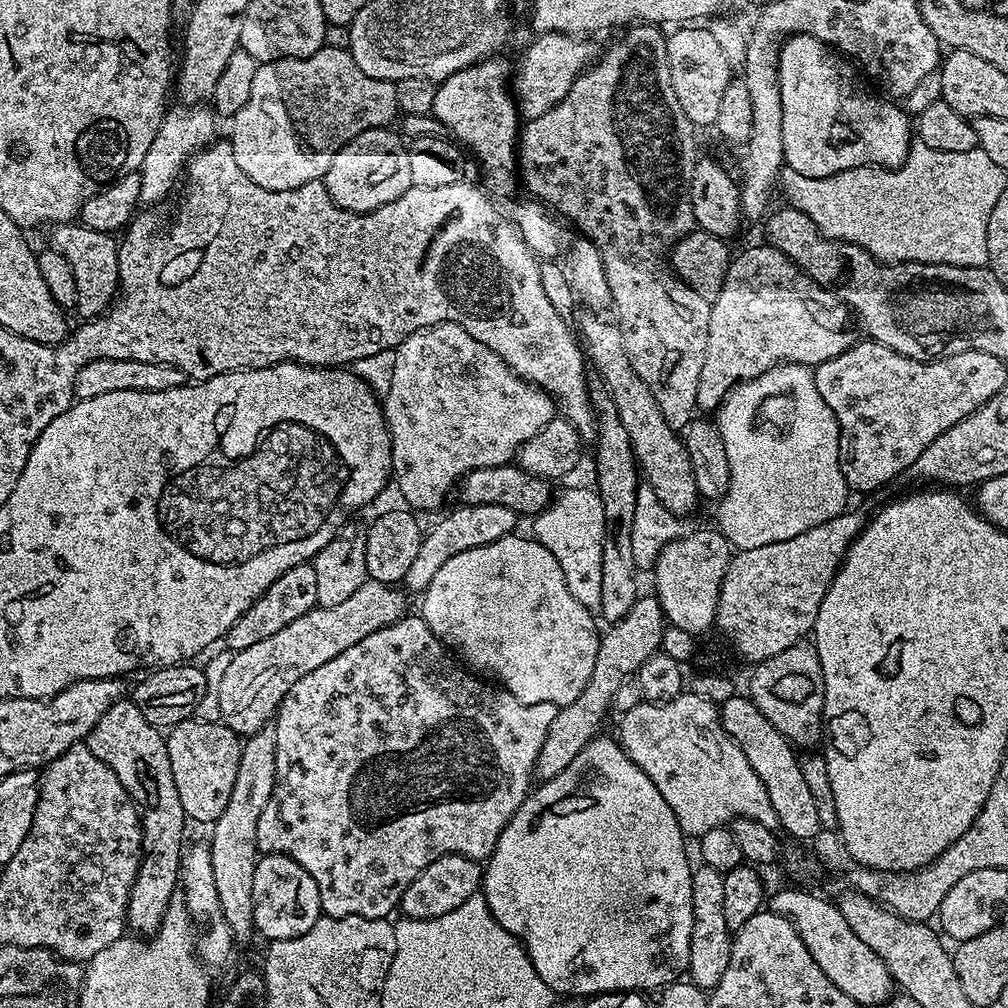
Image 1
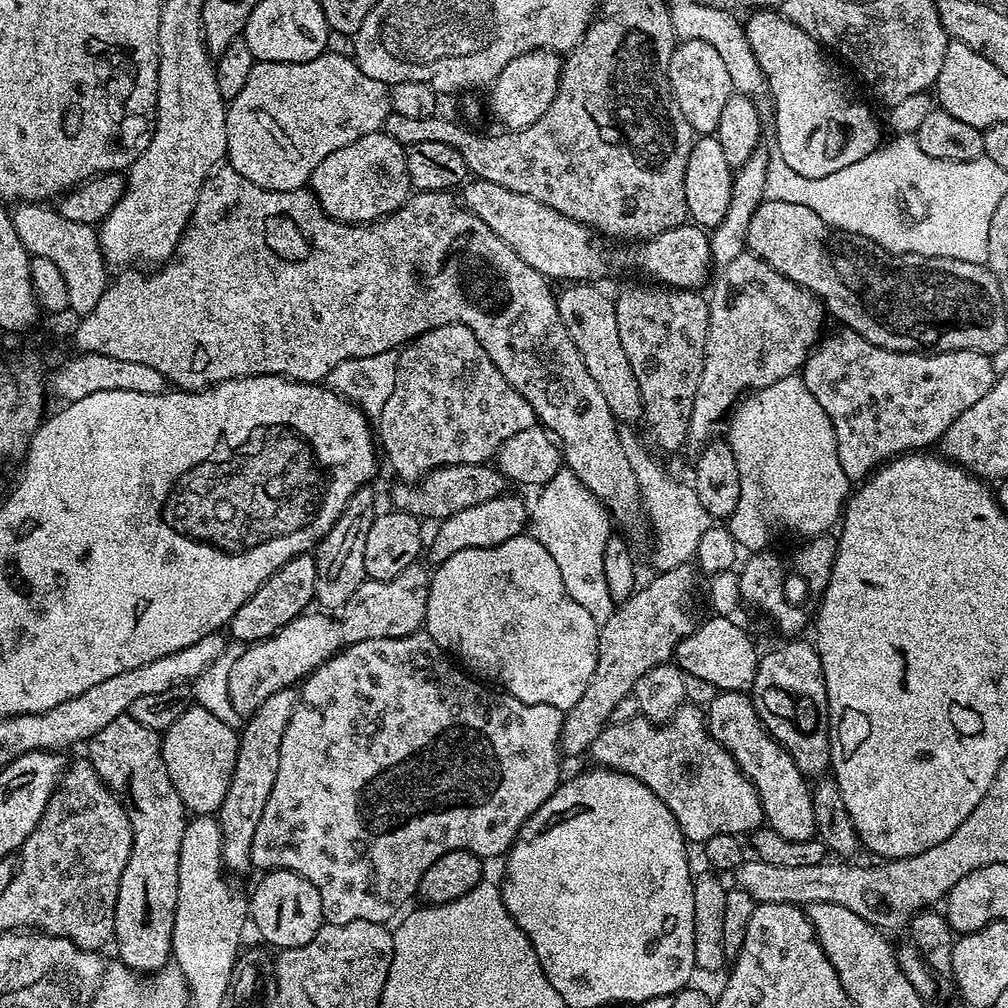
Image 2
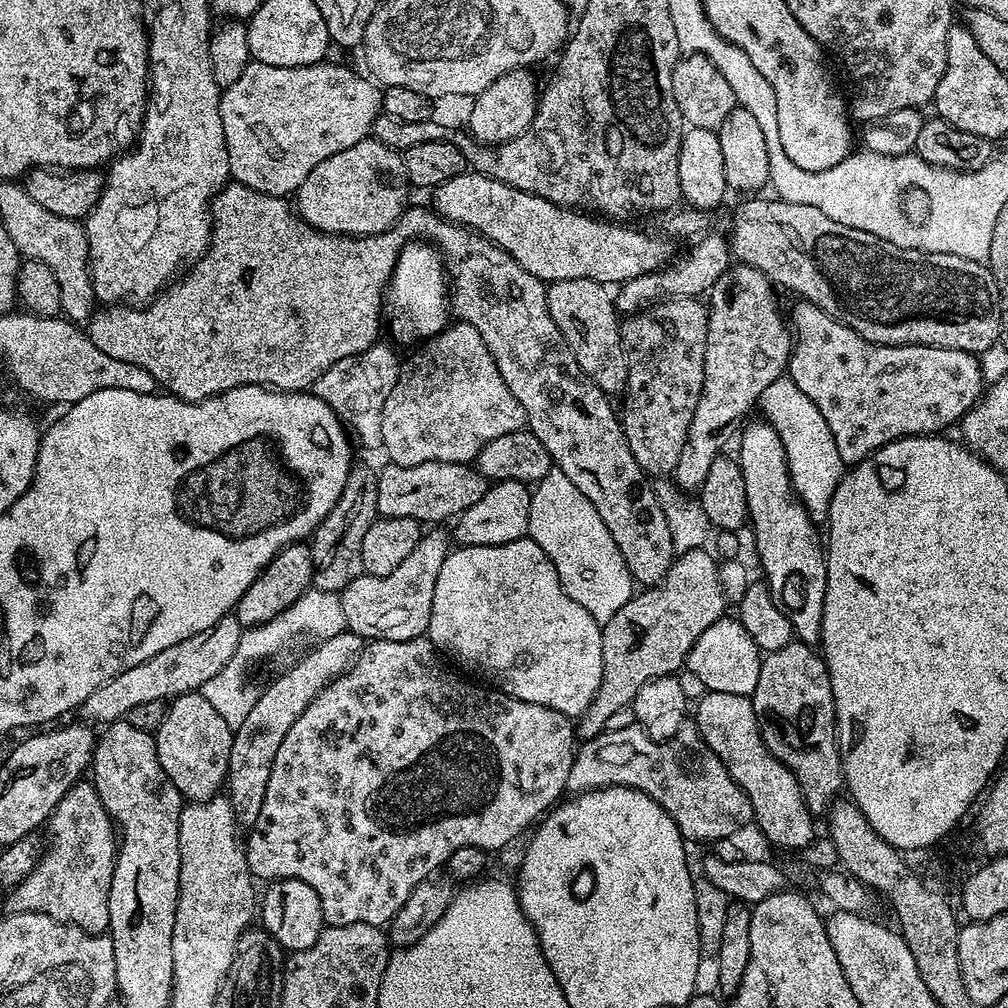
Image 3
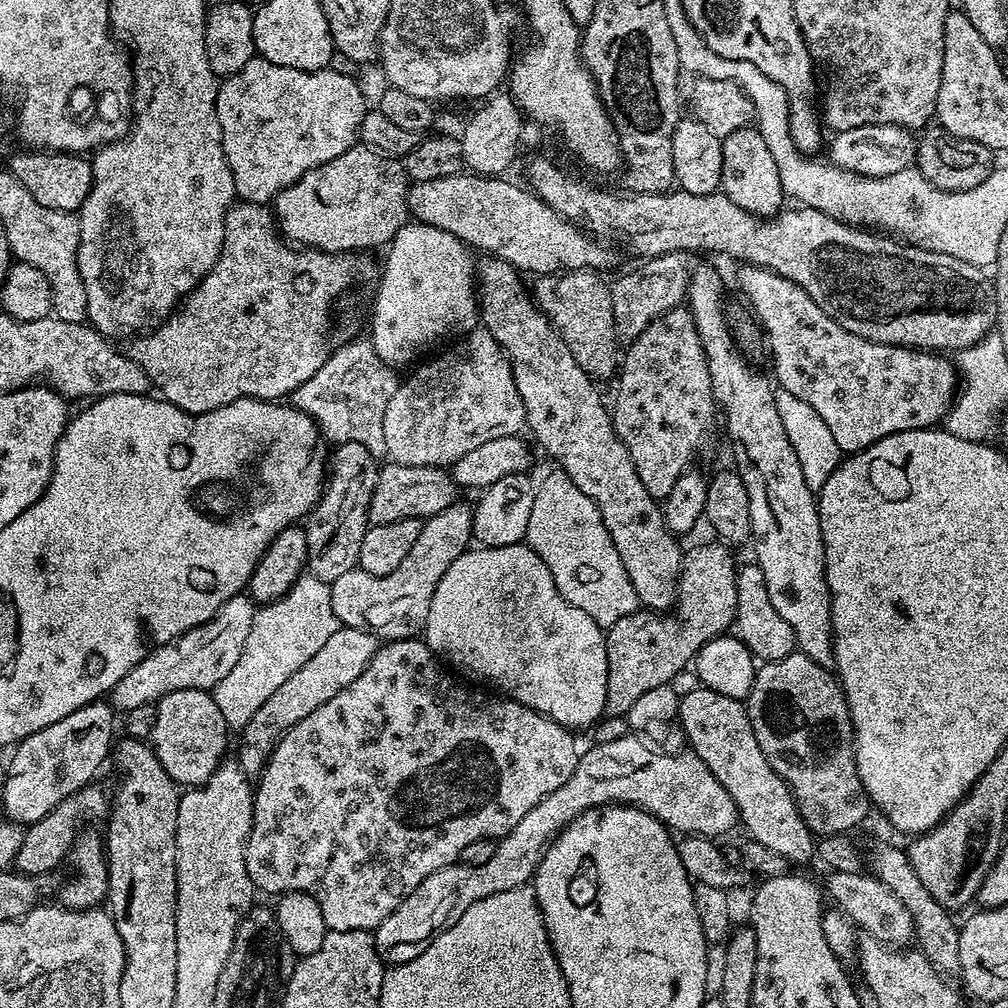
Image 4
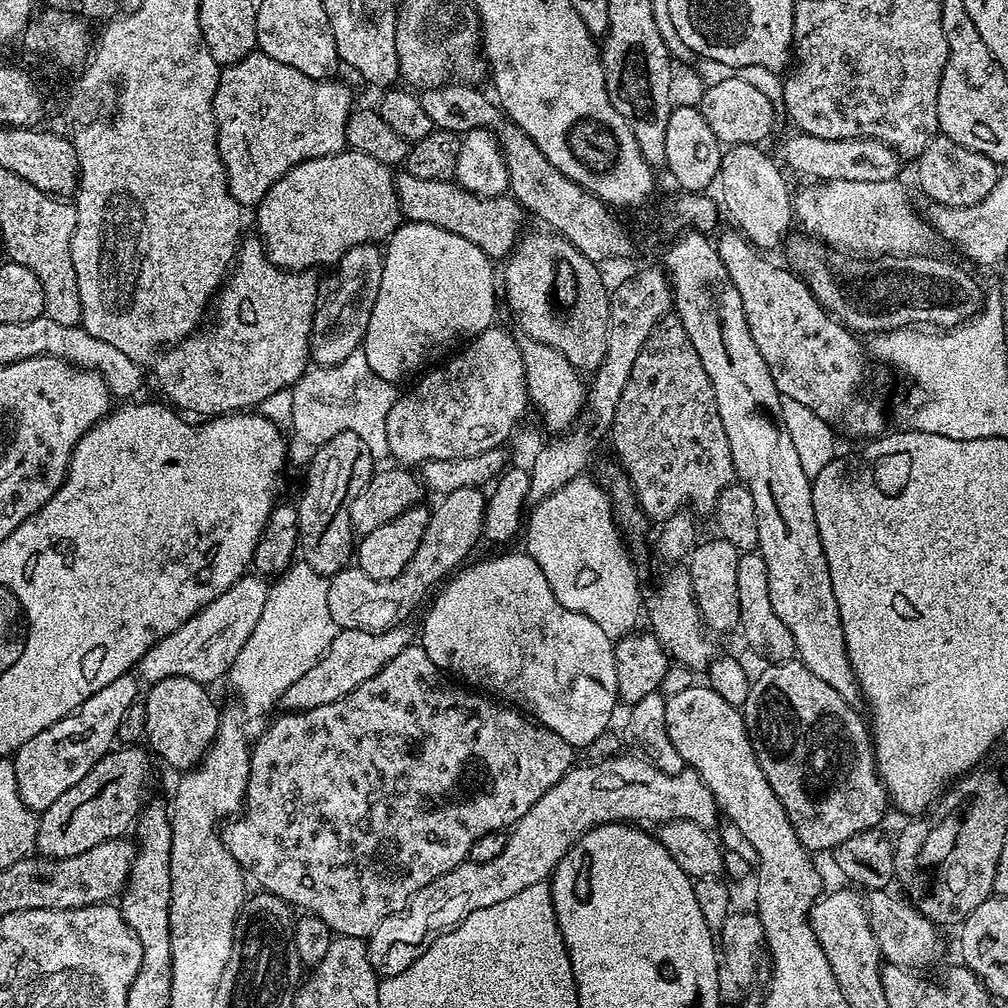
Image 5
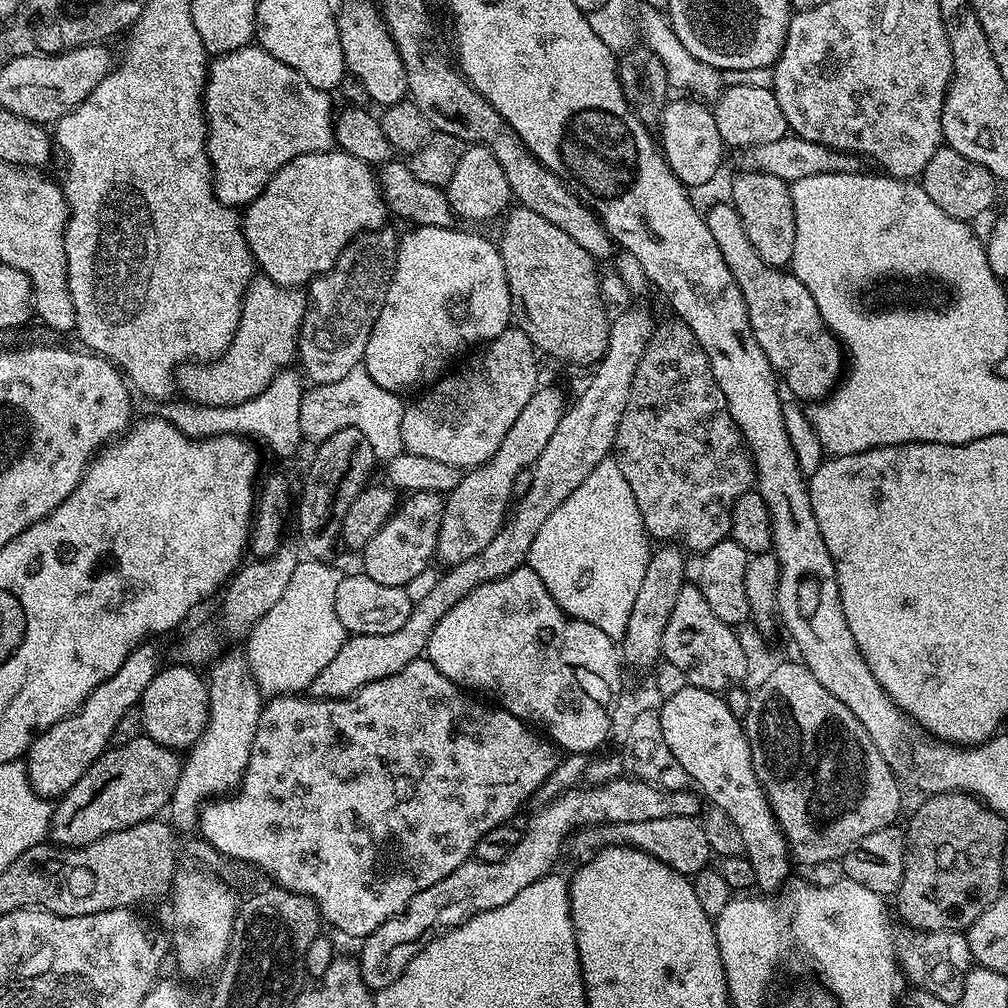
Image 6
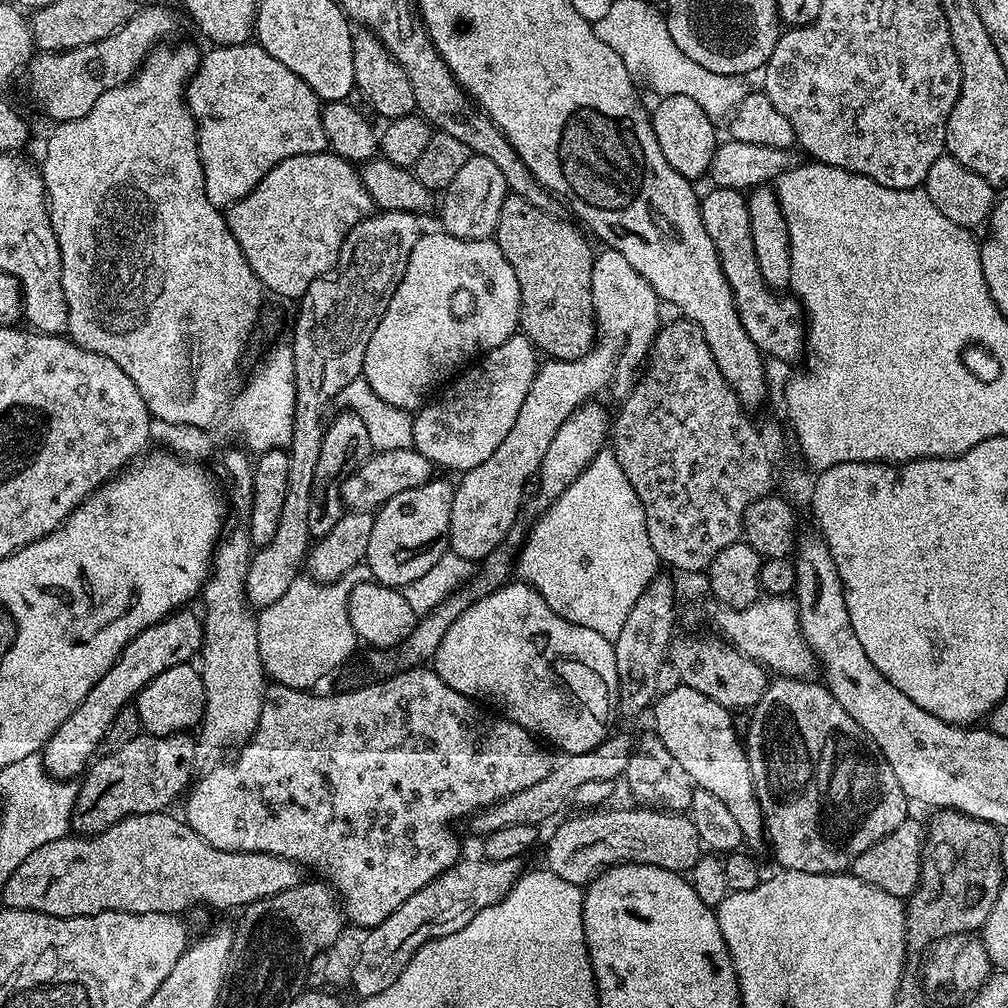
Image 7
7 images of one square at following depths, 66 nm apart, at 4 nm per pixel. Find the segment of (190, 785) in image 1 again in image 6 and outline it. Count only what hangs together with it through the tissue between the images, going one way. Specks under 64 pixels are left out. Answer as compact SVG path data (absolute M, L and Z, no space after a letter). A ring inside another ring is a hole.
M179 662L173 664L173 668L164 666L156 673L138 707L144 723L143 735L167 748L188 750L198 742L208 721L208 685L195 667Z

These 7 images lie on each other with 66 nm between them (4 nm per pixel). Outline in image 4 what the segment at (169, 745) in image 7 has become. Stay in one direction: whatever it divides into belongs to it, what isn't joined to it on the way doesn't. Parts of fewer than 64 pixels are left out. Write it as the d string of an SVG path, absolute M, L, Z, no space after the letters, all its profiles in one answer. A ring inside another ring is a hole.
M93 782L82 790L70 794L70 798L66 798L61 804L54 806L54 810L50 814L46 814L46 818L27 825L23 829L21 848L18 850L14 861L15 871L24 876L38 877L52 874L52 871L63 860L65 863L66 857L72 851L72 845L76 843L76 837L81 835L82 829L85 827L85 825L83 826L84 822L100 819L103 821L109 815L109 793L104 793L98 785L99 783Z

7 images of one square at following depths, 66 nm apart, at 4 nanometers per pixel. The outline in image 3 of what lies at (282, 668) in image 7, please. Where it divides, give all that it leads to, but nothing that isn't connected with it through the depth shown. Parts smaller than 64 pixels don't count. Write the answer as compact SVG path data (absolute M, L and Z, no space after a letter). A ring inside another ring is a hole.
M313 586L306 594L302 594L302 598L298 598L298 602L294 602L294 606L290 606L282 614L278 614L278 618L270 618L270 622L266 622L262 626L243 629L238 642L238 650L234 650L234 658L230 658L230 662L226 662L226 666L218 674L214 674L214 678L210 678L210 682L202 685L199 693L206 698L206 702L210 702L210 706L214 706L214 710L218 710L221 718L231 724L233 729L242 726L242 721L245 720L246 714L250 714L250 706L254 706L258 695L258 688L248 684L248 664L256 664L259 660L268 660L271 656L280 656L283 652L290 651L295 644L302 643L303 640L312 640L308 642L329 640L334 638L334 634L345 631L347 626L346 614L342 610L339 595L334 592L323 592Z

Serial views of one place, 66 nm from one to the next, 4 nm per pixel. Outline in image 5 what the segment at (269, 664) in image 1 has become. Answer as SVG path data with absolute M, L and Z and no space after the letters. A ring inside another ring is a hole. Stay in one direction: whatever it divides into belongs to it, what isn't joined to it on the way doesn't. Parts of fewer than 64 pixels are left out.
M478 488L454 490L439 497L438 503L440 505L436 509L431 509L426 534L414 558L398 578L375 580L360 567L349 566L329 579L328 596L332 600L332 617L338 626L367 632L385 632L396 628L409 619L407 616L424 599L429 599L428 591L436 583L439 585L447 581L469 559L467 556L471 554L472 547L481 543L484 535L485 493Z

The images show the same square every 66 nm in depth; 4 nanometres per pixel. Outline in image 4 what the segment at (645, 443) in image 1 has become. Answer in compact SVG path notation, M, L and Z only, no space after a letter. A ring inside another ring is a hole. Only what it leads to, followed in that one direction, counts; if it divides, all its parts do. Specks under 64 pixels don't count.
M592 270L558 272L541 276L534 284L534 299L544 317L549 320L558 335L570 346L574 362L582 366L586 375L597 381L608 380L617 375L618 337L614 326L614 310L610 302L611 287L604 284L603 275Z

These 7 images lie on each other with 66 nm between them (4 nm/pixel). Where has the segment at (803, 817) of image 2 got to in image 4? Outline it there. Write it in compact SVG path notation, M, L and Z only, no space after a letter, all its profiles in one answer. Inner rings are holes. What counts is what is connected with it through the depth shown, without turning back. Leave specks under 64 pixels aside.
M703 686L694 690L694 694L686 694L680 697L680 714L678 717L679 727L682 729L682 736L688 739L687 747L695 752L702 762L722 782L726 794L734 798L734 806L739 823L744 824L748 831L747 835L751 839L757 840L766 850L774 850L792 862L793 865L799 866L804 864L808 859L814 856L814 834L802 822L802 814L798 814L798 806L792 797L792 791L786 786L786 782L766 762L766 754L762 754L762 746L758 746L758 738L754 738L754 726L750 726L748 709L741 701L734 698L726 698L726 694L718 694L714 690Z

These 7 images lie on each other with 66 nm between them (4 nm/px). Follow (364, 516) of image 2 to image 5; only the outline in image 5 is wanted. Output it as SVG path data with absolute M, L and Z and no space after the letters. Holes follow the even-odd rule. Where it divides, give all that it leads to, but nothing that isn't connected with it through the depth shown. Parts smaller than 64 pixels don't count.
M338 433L312 452L312 465L304 480L304 493L296 504L300 527L299 555L318 574L334 577L354 560L354 533L350 508L354 498L370 483L374 459L369 447L356 434Z

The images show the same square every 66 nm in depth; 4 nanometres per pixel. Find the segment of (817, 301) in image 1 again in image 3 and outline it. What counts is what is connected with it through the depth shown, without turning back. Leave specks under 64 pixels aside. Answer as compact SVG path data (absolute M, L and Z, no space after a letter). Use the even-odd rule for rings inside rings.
M741 263L723 272L710 290L712 304L708 314L702 394L690 422L688 444L682 446L682 458L678 458L674 473L681 493L695 493L702 482L706 482L710 462L714 462L723 449L720 447L724 440L716 435L735 420L742 419L751 408L755 409L761 390L787 373L794 333L785 313L784 316L780 313L775 291L772 279L762 274L762 270Z

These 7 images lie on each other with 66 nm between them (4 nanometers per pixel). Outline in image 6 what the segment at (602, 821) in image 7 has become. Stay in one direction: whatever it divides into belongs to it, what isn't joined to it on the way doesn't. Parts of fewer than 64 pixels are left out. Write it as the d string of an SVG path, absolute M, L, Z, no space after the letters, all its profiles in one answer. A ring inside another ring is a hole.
M690 816L650 818L646 822L625 824L597 824L585 826L571 837L573 844L583 854L595 854L609 846L631 846L649 852L665 869L673 868L680 876L694 878L713 863L714 853L706 840L706 830L699 819Z

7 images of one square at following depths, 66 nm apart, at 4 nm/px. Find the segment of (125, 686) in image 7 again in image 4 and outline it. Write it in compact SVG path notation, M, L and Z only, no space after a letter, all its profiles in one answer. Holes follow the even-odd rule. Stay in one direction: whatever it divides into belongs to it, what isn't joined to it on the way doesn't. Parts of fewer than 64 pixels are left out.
M97 702L87 704L74 714L66 714L62 722L54 722L34 734L30 734L25 740L19 741L15 745L16 753L12 756L12 761L8 764L8 773L4 776L4 805L2 811L15 825L27 826L46 818L70 794L82 790L88 784L97 779L96 771L104 764L104 759L109 759L110 753L114 748L112 740L112 716L114 709L111 703Z

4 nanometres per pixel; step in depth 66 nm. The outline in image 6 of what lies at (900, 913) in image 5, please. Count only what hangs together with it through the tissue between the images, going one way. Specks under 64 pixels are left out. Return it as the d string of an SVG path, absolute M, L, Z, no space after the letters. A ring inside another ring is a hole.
M901 927L895 933L896 938L896 962L901 973L904 972L917 985L919 991L929 992L932 996L937 996L942 1002L950 1006L958 1002L964 993L964 983L966 976L974 966L970 942L964 932L917 932L914 928Z

